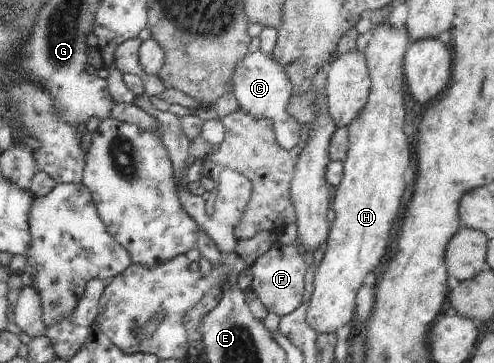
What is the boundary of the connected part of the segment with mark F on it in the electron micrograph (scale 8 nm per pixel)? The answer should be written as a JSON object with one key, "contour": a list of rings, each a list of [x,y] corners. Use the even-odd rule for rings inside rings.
{"contour":[[[275,241],[250,267],[253,275],[251,289],[270,312],[280,317],[290,314],[301,305],[303,289],[305,289],[305,273],[311,261],[308,255],[301,257],[297,253],[297,246],[298,243],[282,245]]]}

